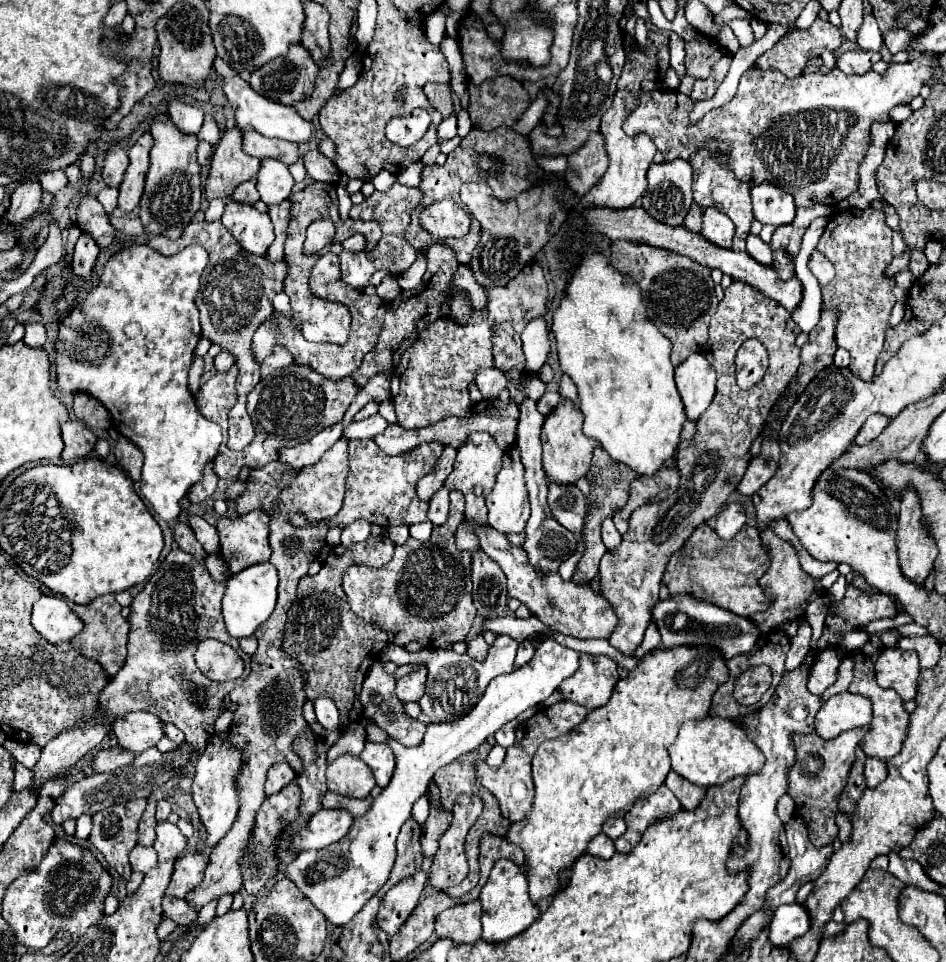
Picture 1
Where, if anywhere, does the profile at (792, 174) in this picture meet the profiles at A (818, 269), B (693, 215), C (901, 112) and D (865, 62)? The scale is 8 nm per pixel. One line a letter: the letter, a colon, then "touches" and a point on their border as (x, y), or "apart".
A: apart
B: apart
C: touches (893, 107)
D: touches (851, 73)

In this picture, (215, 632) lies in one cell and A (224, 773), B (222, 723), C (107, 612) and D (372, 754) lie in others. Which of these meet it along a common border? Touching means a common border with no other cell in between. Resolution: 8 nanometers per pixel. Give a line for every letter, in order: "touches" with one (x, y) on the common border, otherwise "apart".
A: touches (206, 745)
B: touches (219, 715)
C: touches (126, 648)
D: apart

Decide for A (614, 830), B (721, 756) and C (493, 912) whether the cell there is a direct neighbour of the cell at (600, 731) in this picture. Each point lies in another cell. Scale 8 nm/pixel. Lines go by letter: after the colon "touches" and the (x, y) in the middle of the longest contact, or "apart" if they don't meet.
A: touches (609, 817)
B: touches (677, 736)
C: touches (528, 890)

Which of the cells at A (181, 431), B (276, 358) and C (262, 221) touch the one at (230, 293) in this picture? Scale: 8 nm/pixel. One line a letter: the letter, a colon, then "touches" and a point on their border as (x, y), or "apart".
A: touches (199, 278)
B: touches (259, 371)
C: touches (239, 242)

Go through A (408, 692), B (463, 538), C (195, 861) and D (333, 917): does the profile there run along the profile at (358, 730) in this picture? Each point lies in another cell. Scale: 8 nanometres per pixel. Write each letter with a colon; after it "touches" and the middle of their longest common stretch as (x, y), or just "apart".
A: apart
B: apart
C: apart
D: touches (365, 730)

